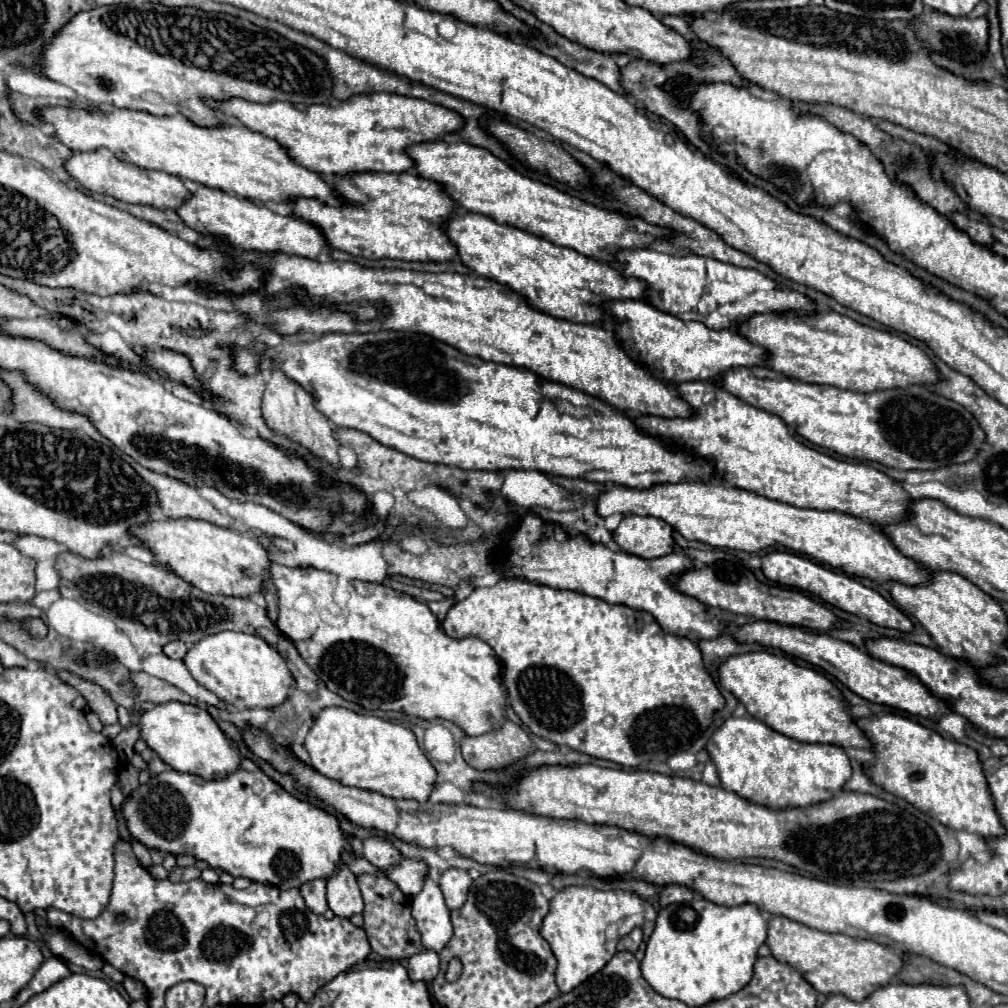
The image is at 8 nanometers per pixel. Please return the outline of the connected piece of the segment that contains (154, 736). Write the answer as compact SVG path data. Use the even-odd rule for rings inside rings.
M166 702L154 704L152 708L138 708L134 724L138 724L140 738L148 744L148 748L152 748L170 768L178 772L198 774L210 780L228 776L228 772L234 772L242 762L242 756L230 744L224 732L220 732L212 716L198 706Z

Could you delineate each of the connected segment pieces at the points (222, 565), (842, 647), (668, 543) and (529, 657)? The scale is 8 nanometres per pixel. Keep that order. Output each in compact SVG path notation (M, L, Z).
M176 518L176 520L150 520L146 524L140 524L140 526L132 526L130 528L130 534L134 538L138 538L142 542L144 548L148 548L154 556L154 562L158 564L164 564L168 570L172 570L176 576L180 576L184 582L200 588L202 592L208 592L208 594L224 594L224 596L248 596L248 594L260 594L260 586L262 586L262 580L266 580L268 576L264 576L264 568L268 568L270 560L268 560L268 552L266 548L256 540L256 538L250 538L250 536L240 536L238 532L232 532L228 528L222 528L222 526L216 526L216 524L210 524L210 522L204 522L204 520L194 520L194 518Z
M754 622L754 624L744 624L736 630L736 638L738 640L746 640L746 642L760 642L766 646L774 646L780 648L782 652L796 656L808 664L814 664L822 670L826 670L828 674L836 676L844 686L848 686L854 694L874 702L874 704L884 704L890 708L898 708L904 710L908 714L914 716L924 716L924 718L940 718L944 714L948 714L952 708L948 702L944 702L942 698L934 696L912 672L886 664L874 656L870 656L866 650L856 648L854 644L836 640L828 634L816 634L816 632L806 632L802 628L794 628L794 626L778 626L774 622Z
M624 516L612 538L620 550L646 560L666 556L674 550L672 526L654 516Z
M504 578L500 580L496 586L492 588L474 588L472 594L460 602L456 602L444 622L442 622L444 632L450 638L480 638L486 644L492 646L492 650L496 652L496 656L502 662L502 684L508 692L508 702L512 706L512 710L518 714L518 718L522 720L522 724L536 736L550 740L554 744L564 744L572 750L578 750L582 754L594 756L594 758L602 758L602 760L610 760L616 762L620 766L632 768L632 766L640 766L642 762L666 762L670 756L674 756L678 750L688 750L690 744L704 734L704 730L710 726L712 716L716 710L720 710L724 706L724 698L720 694L720 690L716 688L714 680L710 678L710 674L704 670L702 664L702 654L698 650L698 646L694 642L690 642L688 638L682 636L672 636L666 634L660 624L644 610L632 610L628 606L622 604L608 604L600 598L594 596L586 596L580 592L572 592L572 590L554 590L550 586L542 586L542 584L532 584L526 580L512 580L512 578Z

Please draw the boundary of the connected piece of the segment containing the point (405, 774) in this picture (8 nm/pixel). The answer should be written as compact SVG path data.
M324 708L314 718L304 748L310 754L314 770L332 780L340 780L344 786L380 792L388 798L426 802L436 784L436 770L420 750L414 732L378 716L356 714L348 708Z

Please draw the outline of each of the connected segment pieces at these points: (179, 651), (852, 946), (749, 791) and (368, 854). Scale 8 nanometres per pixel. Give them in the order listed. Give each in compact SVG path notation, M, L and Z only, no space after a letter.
M172 642L172 644L164 646L164 654L168 658L184 658L186 652L188 652L188 648L186 648L184 642Z
M772 916L772 920L768 922L766 944L778 962L796 968L800 976L818 992L844 994L850 1000L864 1000L876 988L886 986L902 968L900 954L896 954L884 944L852 938L846 934L814 930L786 916Z
M730 716L726 718L710 736L708 744L706 744L706 752L710 756L710 760L714 762L718 776L722 776L722 788L724 790L732 790L738 792L740 796L744 796L746 800L756 800L756 804L768 804L768 808L788 808L788 804L812 804L812 800L828 800L828 796L834 796L836 792L842 790L844 782L852 776L852 768L850 768L850 760L846 756L846 752L840 746L832 746L832 744L808 744L808 742L798 742L794 738L788 738L776 730L772 730L770 726L766 726L764 722L756 720L756 718L738 718L738 716Z
M370 836L364 840L364 858L382 872L400 864L400 852L382 836Z

